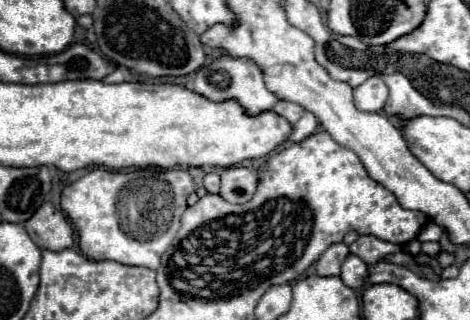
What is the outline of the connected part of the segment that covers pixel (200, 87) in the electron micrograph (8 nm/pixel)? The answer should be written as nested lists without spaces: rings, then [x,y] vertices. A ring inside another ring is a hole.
[[[219,56],[211,64],[205,64],[195,72],[195,88],[193,90],[197,94],[201,94],[209,100],[217,100],[217,102],[227,100],[227,98],[237,98],[241,102],[241,106],[247,110],[247,114],[259,114],[263,110],[271,110],[277,102],[277,96],[265,88],[263,72],[259,70],[259,66],[255,66],[255,62],[251,58]],[[217,72],[221,72],[221,74],[217,74]]]

